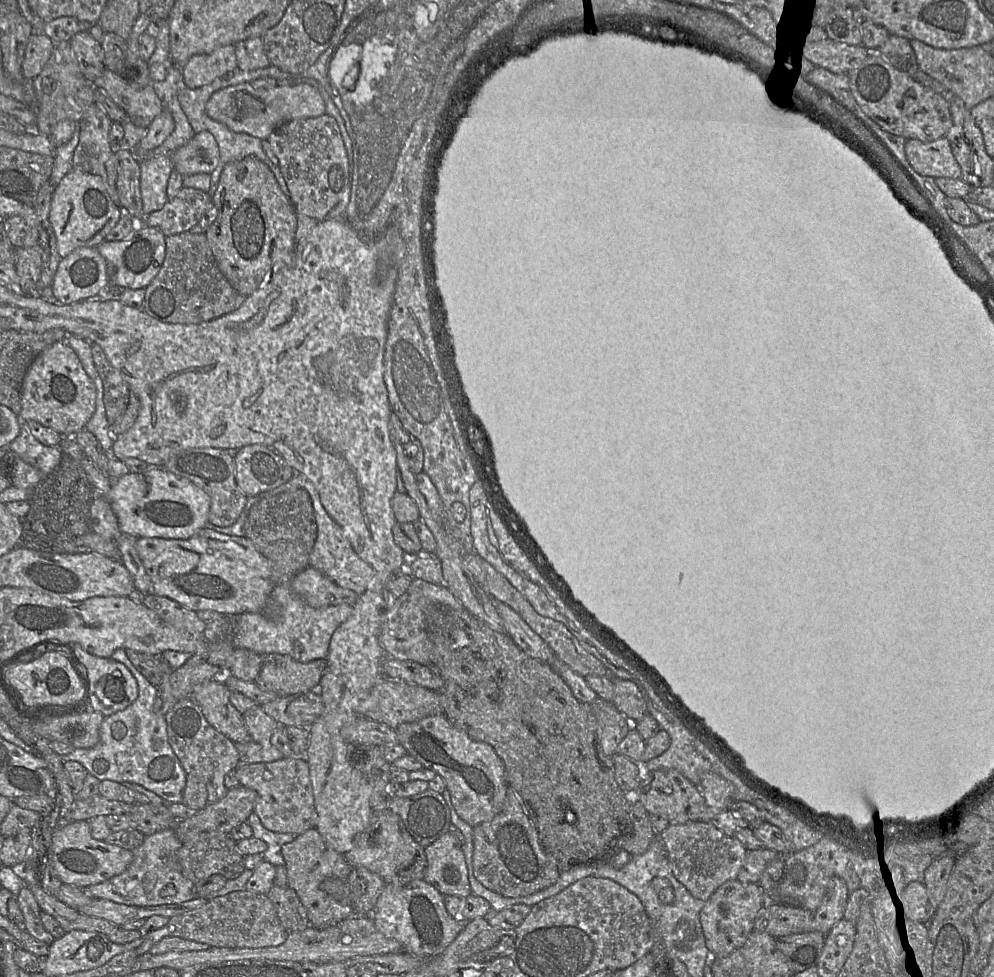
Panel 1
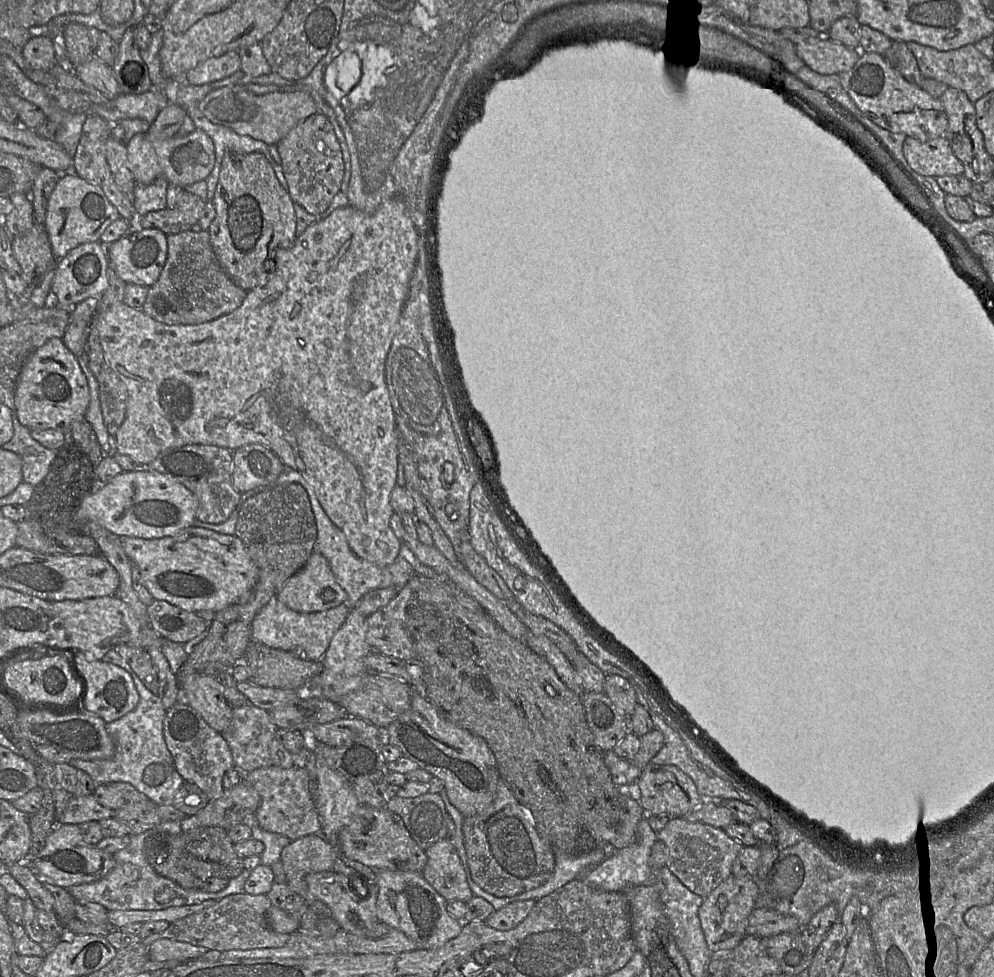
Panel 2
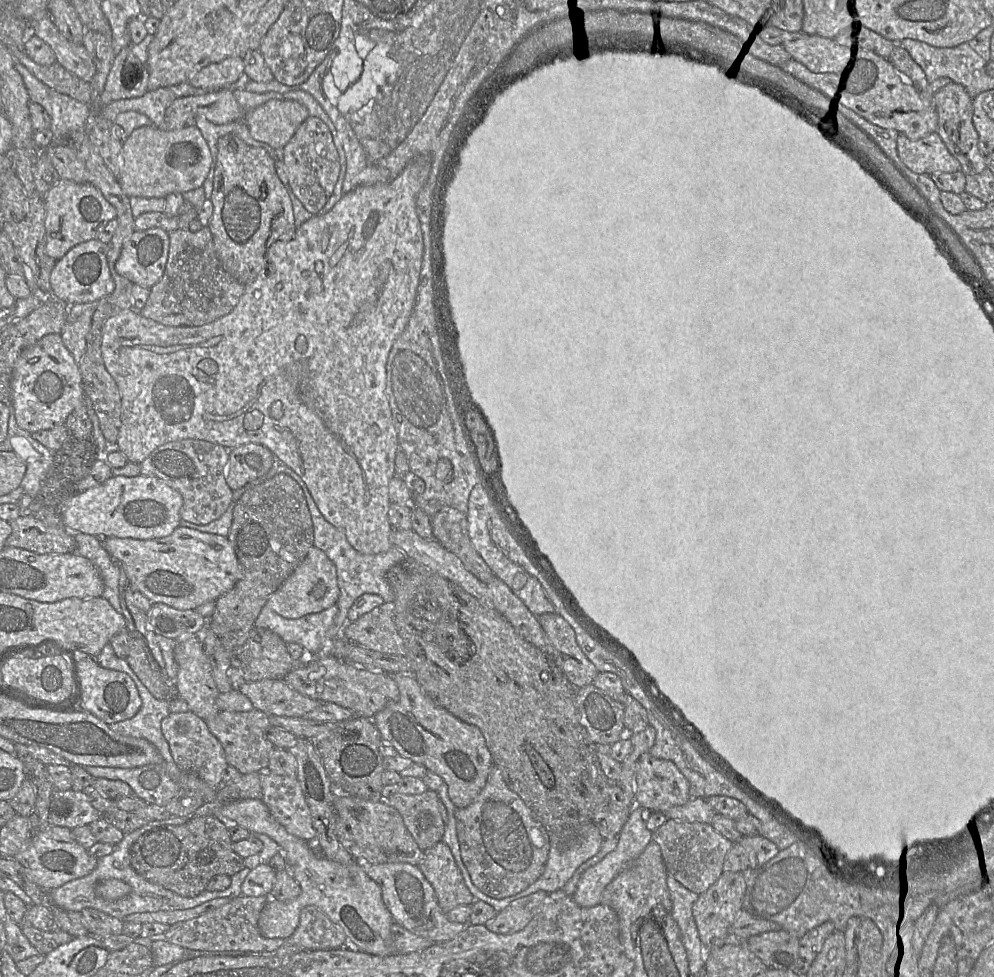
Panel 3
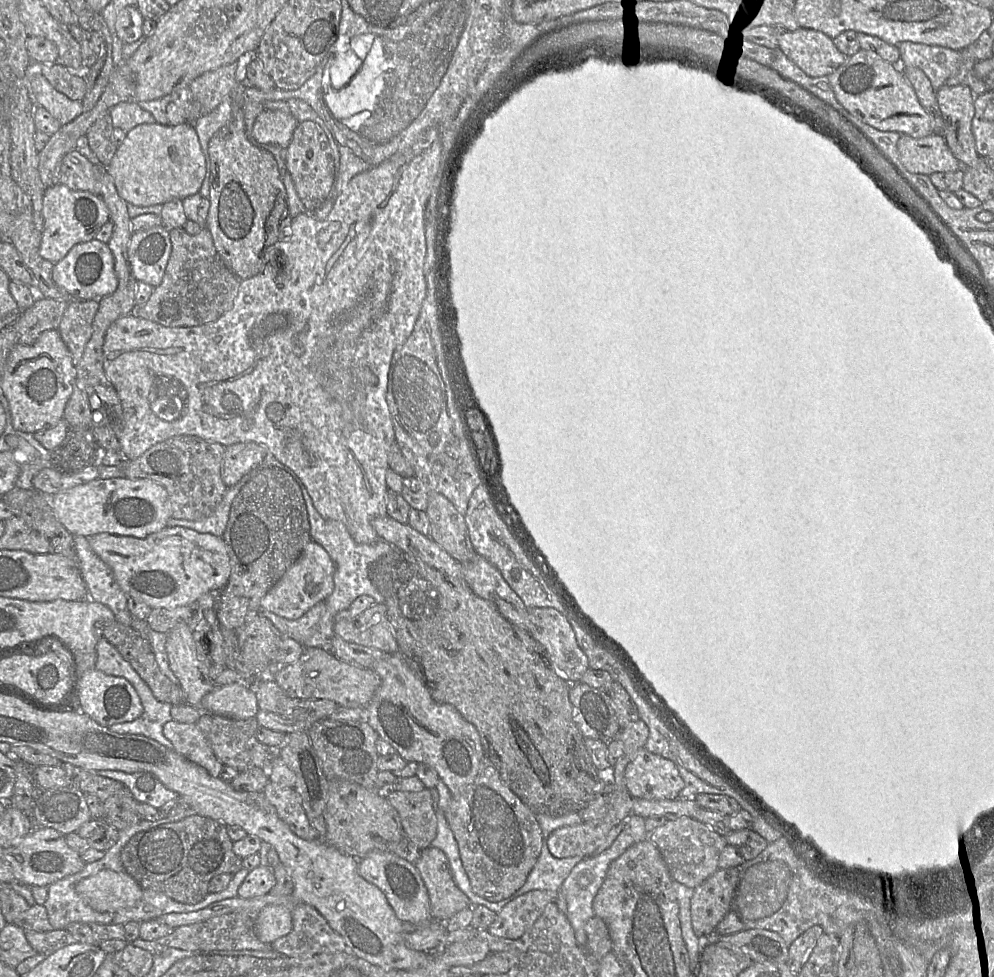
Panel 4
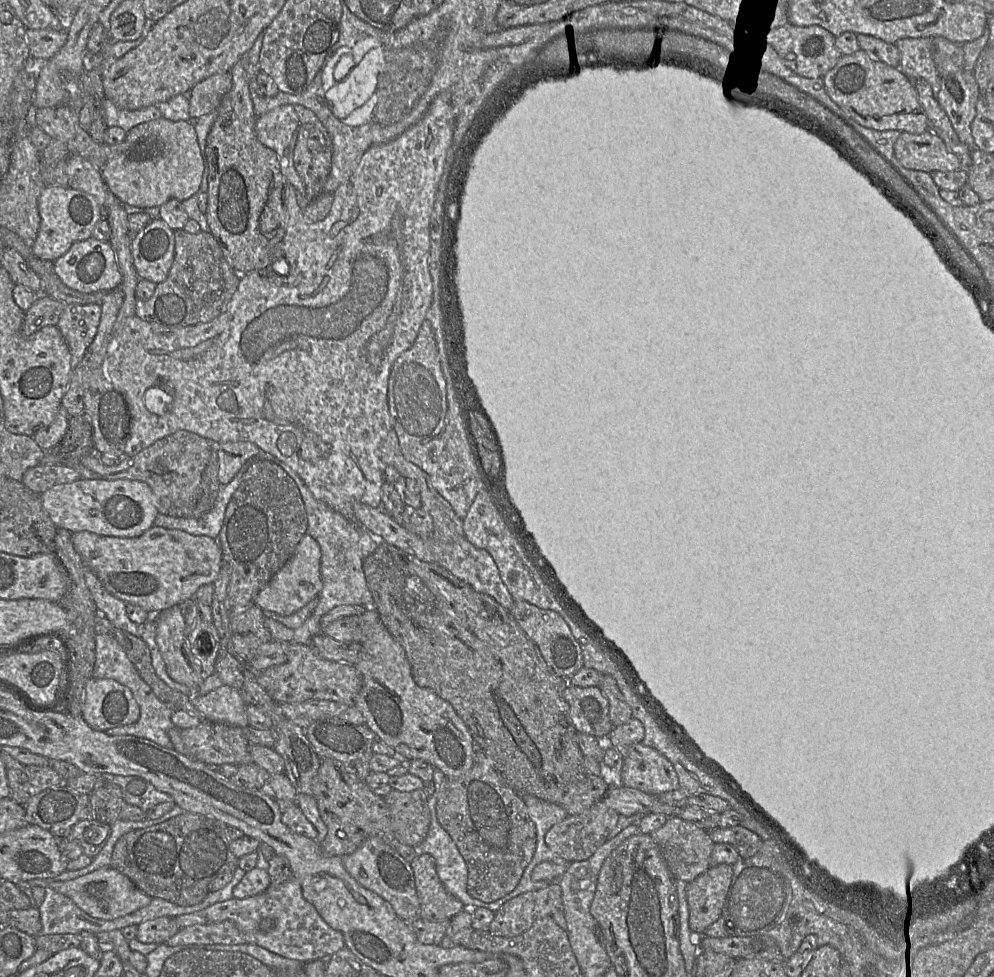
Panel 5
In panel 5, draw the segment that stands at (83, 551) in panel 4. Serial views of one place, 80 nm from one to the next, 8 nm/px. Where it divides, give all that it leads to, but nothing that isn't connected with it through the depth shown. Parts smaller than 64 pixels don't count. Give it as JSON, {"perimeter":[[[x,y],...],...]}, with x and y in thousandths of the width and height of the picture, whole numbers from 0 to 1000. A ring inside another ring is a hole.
{"perimeter":[[[85,578],[85,593],[101,629],[116,642],[141,651],[139,640],[127,627],[127,616],[114,610],[104,601],[97,588]]]}

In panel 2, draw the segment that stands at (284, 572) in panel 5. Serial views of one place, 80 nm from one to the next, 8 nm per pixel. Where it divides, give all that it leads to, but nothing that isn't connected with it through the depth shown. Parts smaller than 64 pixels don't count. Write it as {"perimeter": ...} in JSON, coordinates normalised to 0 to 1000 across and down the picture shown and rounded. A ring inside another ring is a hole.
{"perimeter":[[[314,565],[308,577],[293,590],[278,612],[301,627],[327,625],[345,618],[348,606],[337,594],[330,574]]]}

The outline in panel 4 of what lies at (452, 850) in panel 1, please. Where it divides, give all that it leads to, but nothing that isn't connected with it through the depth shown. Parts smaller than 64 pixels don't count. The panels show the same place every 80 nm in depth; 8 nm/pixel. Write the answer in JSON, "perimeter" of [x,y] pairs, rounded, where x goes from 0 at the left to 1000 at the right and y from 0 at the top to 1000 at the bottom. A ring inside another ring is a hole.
{"perimeter":[[[436,866],[428,868],[416,885],[430,909],[436,942],[449,944],[465,930],[476,927],[459,906],[445,870]]]}

